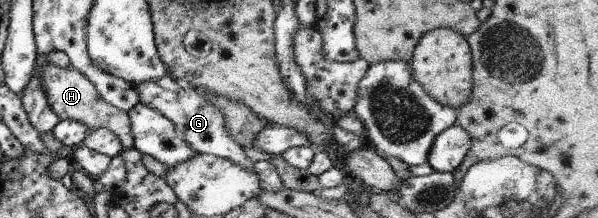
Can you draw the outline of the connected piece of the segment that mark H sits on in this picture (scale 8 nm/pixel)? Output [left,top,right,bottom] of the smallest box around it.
[34,60,133,148]

